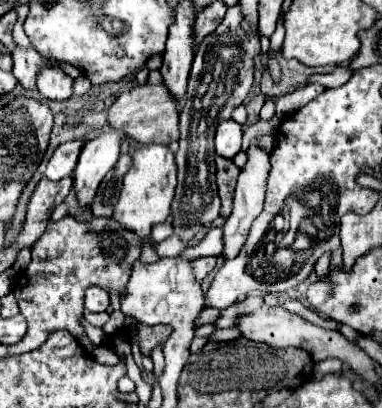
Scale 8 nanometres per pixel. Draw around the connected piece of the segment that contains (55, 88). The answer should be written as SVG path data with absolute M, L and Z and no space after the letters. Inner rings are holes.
M44 66L36 76L36 88L48 100L66 100L72 96L72 78L58 66Z

